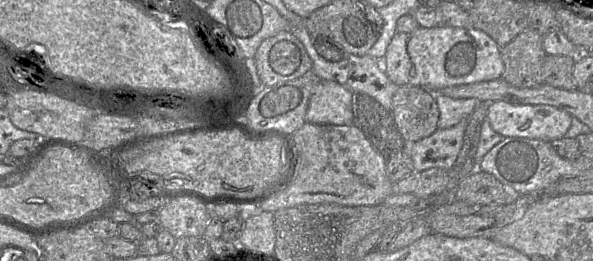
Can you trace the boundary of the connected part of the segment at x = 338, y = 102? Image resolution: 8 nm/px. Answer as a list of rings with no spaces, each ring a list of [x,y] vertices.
[[[320,81],[311,95],[305,121],[319,125],[352,125],[354,94],[333,81]]]

